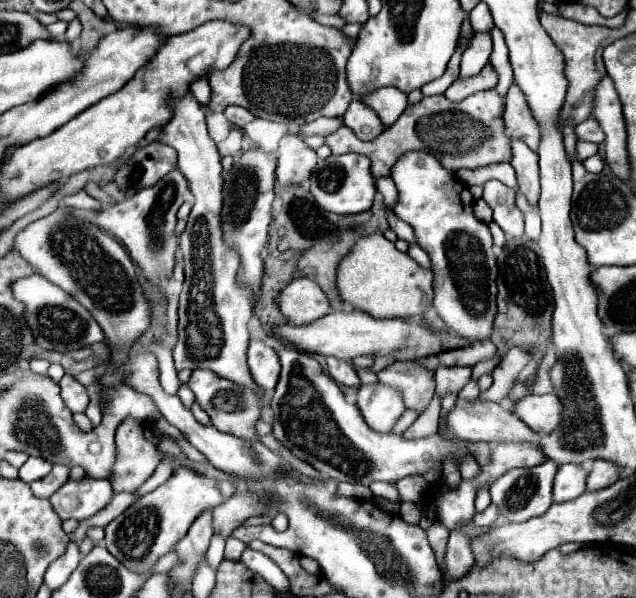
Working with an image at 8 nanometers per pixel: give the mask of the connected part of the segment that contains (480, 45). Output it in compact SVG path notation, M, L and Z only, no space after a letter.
M475 33L461 59L461 77L477 75L489 63L489 55L491 55L491 35Z

